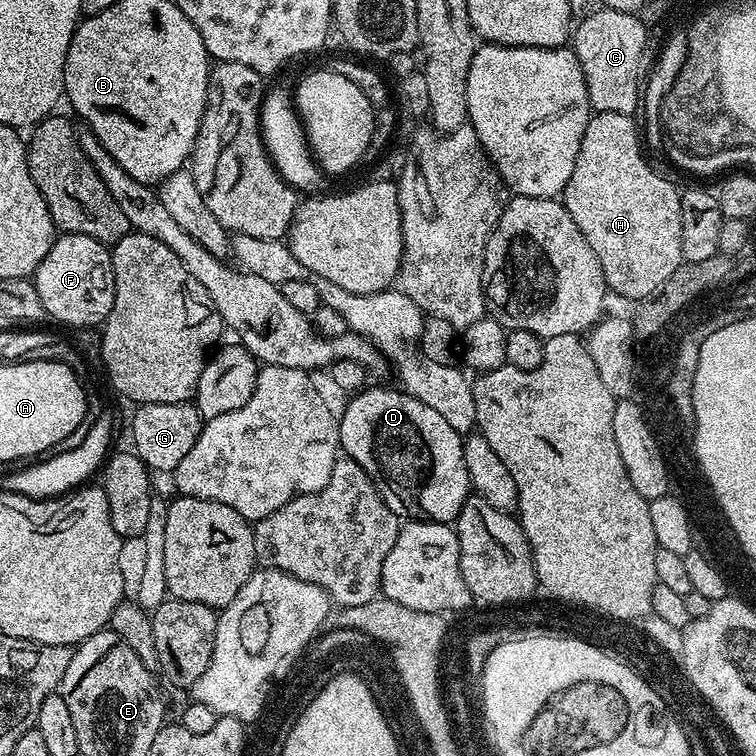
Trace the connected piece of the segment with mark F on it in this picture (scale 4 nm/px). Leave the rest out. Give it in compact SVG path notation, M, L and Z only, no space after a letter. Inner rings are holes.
M66 232L57 235L52 241L46 258L42 258L34 273L34 283L38 290L38 298L42 298L42 306L49 317L53 316L60 324L73 324L79 330L89 326L103 325L105 318L114 306L114 274L112 273L112 253L109 245L101 240L90 238L86 234Z

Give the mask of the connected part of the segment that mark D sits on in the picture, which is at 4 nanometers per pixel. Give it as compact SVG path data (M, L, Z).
M365 386L351 397L352 400L338 416L340 429L340 447L343 455L349 460L358 462L362 470L375 484L380 497L398 514L403 508L408 508L412 500L420 504L420 508L427 519L437 524L447 524L455 521L462 506L470 499L470 485L466 458L464 457L464 441L461 433L454 430L454 426L446 423L446 418L434 410L434 406L426 406L426 402L418 402L410 393L393 388L372 388Z

